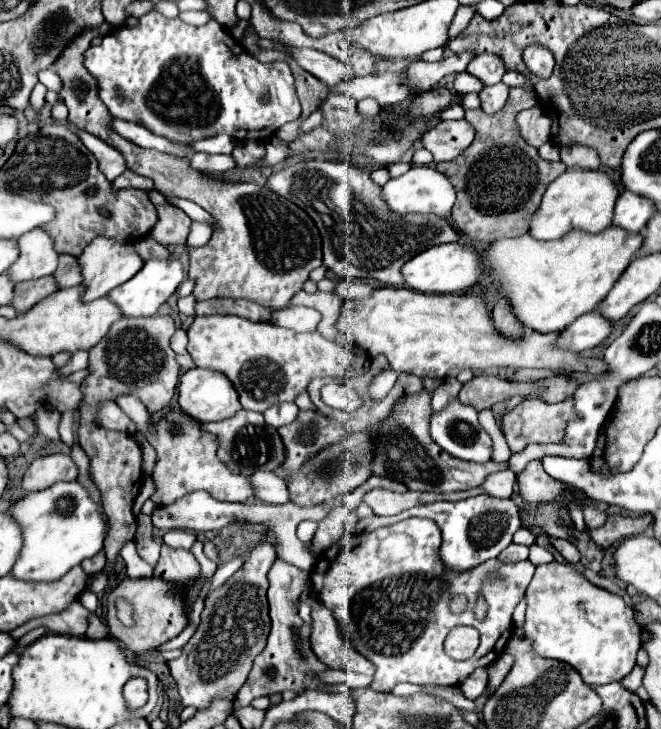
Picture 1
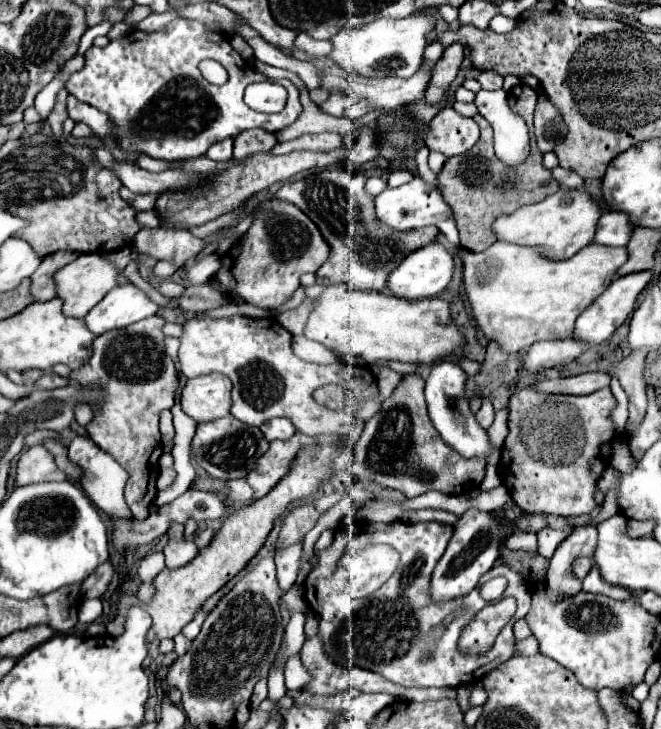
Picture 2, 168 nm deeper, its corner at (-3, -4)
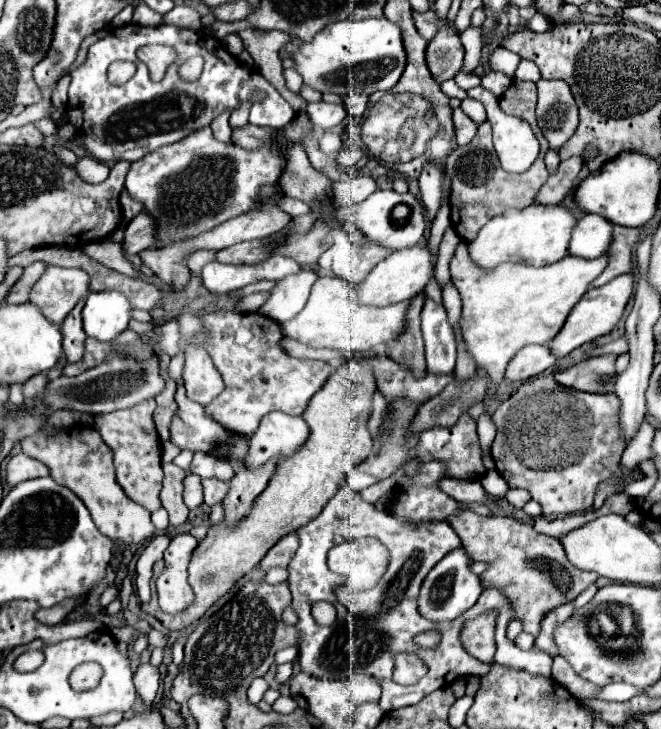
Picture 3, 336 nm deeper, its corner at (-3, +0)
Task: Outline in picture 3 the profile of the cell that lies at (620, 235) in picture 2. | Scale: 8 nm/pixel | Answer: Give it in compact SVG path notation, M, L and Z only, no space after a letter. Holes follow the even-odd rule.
M596 214L582 216L572 230L568 254L580 256L580 258L604 256L608 250L608 244L612 242L612 228L614 226L608 224L602 216L596 216Z

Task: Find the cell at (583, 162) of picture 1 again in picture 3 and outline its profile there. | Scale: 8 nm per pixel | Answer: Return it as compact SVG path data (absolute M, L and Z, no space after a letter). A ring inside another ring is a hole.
M572 156L568 160L562 160L556 174L548 178L548 182L538 190L534 204L560 204L568 190L574 186L574 180L582 168L584 160L580 156Z

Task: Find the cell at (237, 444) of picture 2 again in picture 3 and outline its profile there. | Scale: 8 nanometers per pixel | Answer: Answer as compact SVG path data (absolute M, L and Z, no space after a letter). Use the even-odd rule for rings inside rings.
M180 382L176 386L176 396L174 398L176 398L178 410L176 410L176 416L172 418L172 424L170 424L170 442L172 444L176 444L182 450L190 450L190 452L198 452L198 450L214 452L216 456L228 458L232 464L240 464L242 462L242 458L248 452L248 438L232 434L232 432L220 428L220 424L216 424L214 420L208 420L204 416L204 408L198 402L188 400L186 388Z

